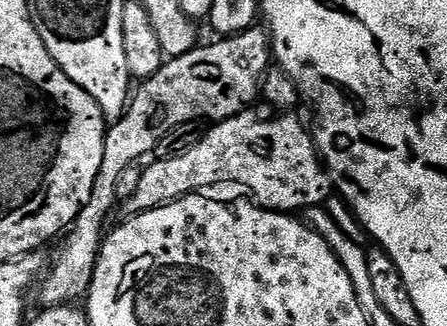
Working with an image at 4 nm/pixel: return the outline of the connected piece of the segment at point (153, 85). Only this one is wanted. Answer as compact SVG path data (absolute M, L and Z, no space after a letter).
M261 28L245 29L235 37L214 39L211 45L202 43L184 55L169 58L162 69L156 71L156 75L145 78L139 84L142 86L133 90L122 118L107 128L104 159L100 163L96 183L92 183L92 195L88 195L88 203L61 238L62 246L54 261L52 257L41 278L43 306L78 303L78 300L81 302L89 294L98 253L102 249L104 230L107 228L106 220L114 205L119 204L116 179L120 179L124 167L141 162L141 157L149 158L160 139L164 139L176 127L193 121L227 121L230 117L247 112L253 106L250 104L259 100L262 84L260 75L272 65L270 34Z

